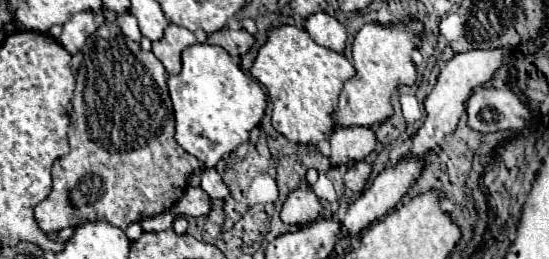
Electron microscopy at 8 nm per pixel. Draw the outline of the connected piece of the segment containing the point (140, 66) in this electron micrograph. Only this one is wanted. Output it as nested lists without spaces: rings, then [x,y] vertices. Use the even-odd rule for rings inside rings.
[[[126,35],[98,39],[90,53],[84,55],[82,67],[86,73],[76,75],[78,85],[72,99],[74,111],[70,113],[68,127],[70,153],[54,161],[52,193],[34,209],[36,223],[44,233],[78,227],[86,221],[108,221],[126,229],[134,221],[164,213],[182,197],[188,175],[202,165],[174,141],[174,113],[166,87],[166,69],[152,51],[144,51]]]

